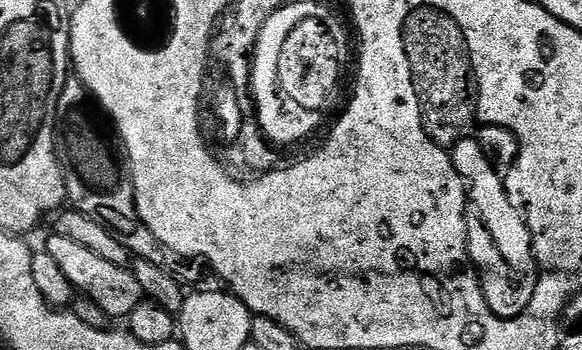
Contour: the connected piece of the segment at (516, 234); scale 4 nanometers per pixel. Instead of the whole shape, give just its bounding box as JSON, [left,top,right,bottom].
[468,179,538,317]

